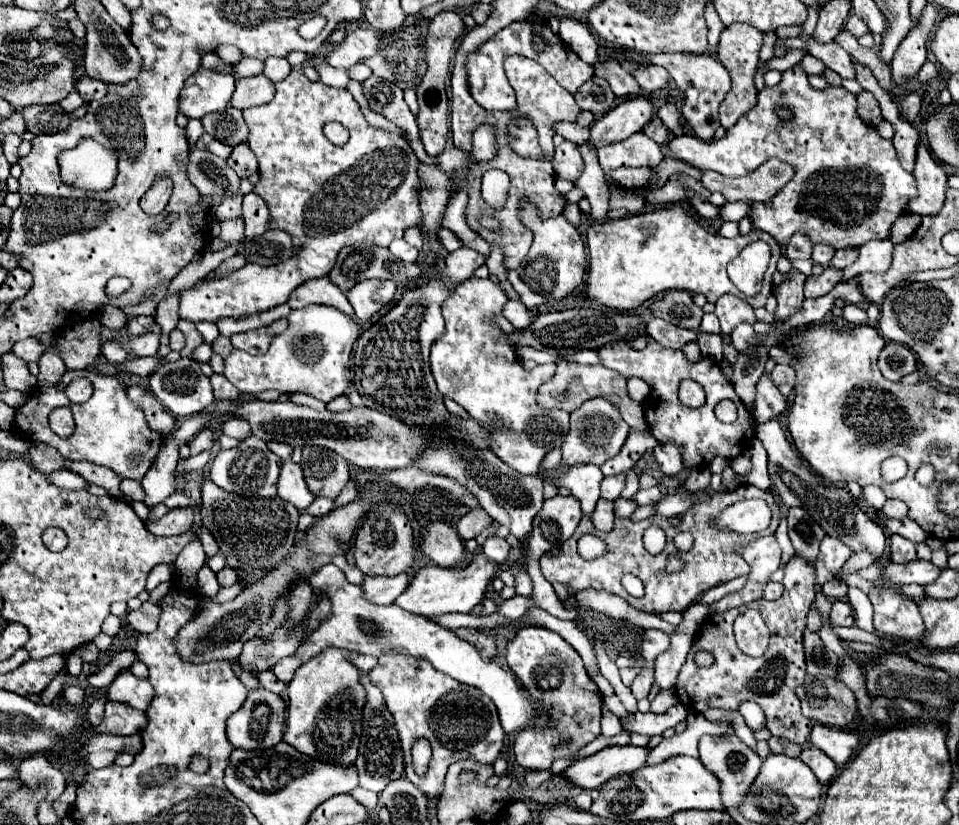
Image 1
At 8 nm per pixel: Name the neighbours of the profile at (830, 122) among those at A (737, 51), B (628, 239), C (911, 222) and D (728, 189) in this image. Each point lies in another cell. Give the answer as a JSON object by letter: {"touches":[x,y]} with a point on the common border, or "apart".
{"A":{"touches":[744,113]},"B":{"touches":[769,234]},"C":{"touches":[895,222]},"D":{"touches":[753,170]}}

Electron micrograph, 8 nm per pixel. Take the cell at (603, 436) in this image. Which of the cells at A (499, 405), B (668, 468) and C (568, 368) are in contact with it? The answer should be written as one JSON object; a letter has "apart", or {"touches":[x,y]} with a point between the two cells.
{"A":{"touches":[568,429]},"B":"apart","C":{"touches":[610,402]}}

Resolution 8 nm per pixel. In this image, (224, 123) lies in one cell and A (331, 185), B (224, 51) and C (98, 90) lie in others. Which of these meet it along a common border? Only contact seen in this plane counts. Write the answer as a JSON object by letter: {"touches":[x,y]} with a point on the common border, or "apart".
{"A":{"touches":[246,125]},"B":"apart","C":"apart"}

